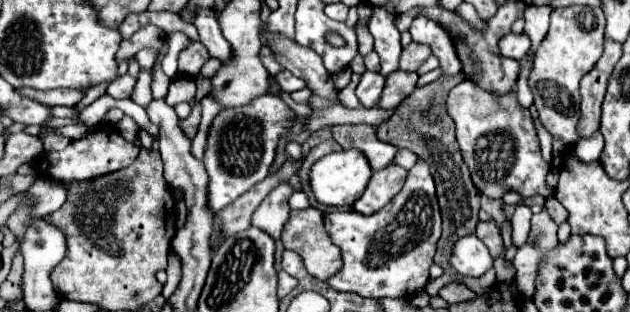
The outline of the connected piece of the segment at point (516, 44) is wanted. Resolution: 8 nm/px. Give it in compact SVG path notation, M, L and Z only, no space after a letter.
M508 33L506 37L500 39L500 51L502 51L504 57L520 61L520 59L526 57L528 49L530 49L530 39L524 33L520 33L520 35Z

